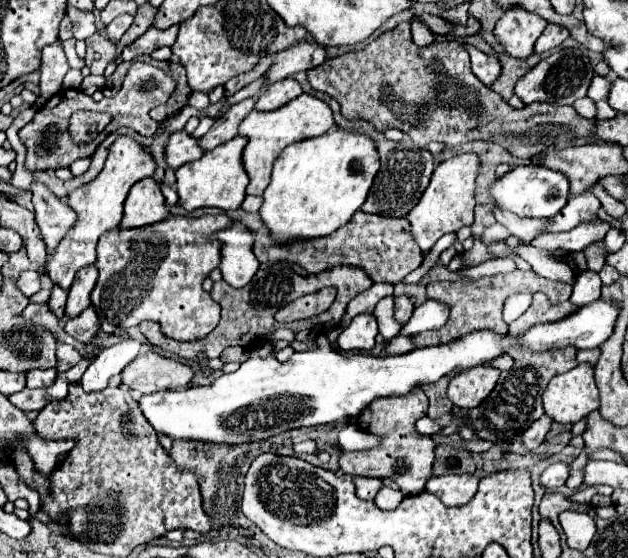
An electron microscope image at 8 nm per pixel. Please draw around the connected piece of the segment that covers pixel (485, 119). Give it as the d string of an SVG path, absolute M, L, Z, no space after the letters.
M402 22L394 30L380 34L366 48L342 54L338 58L326 60L312 72L308 72L308 82L314 90L328 94L338 100L340 112L346 120L366 120L376 130L398 128L412 136L416 146L426 148L430 142L442 142L446 146L486 140L500 144L506 152L518 158L532 158L534 154L544 152L548 146L564 146L570 142L570 136L588 136L596 120L586 120L574 112L572 106L558 106L548 102L532 102L522 110L508 106L496 92L480 84L470 70L470 56L464 44L460 42L436 42L432 46L420 48L412 42L410 24Z

